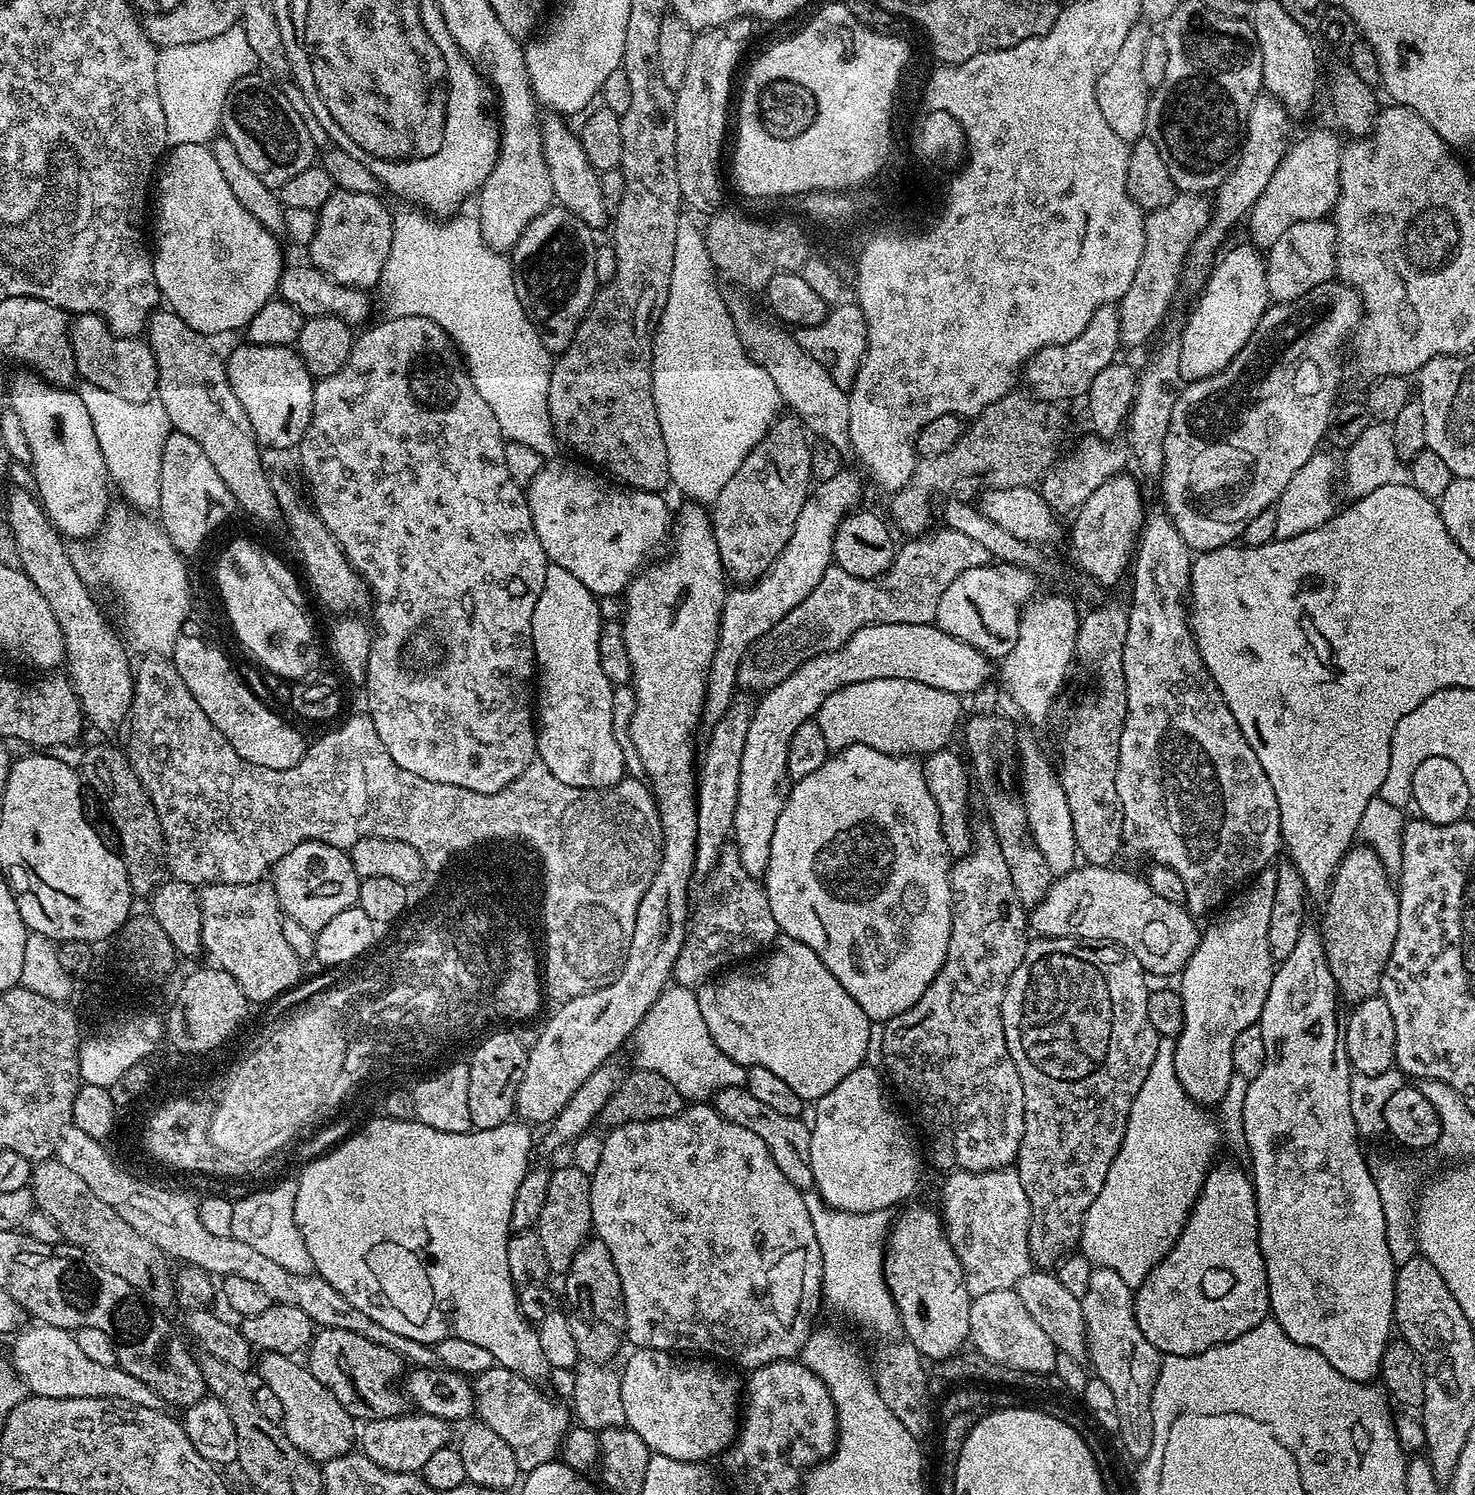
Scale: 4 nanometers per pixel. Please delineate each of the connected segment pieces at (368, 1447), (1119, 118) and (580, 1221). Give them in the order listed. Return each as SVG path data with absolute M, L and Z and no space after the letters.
M405 1414L378 1418L367 1421L358 1432L358 1448L370 1462L378 1462L378 1466L387 1472L419 1473L426 1466L426 1461L449 1443L452 1436L450 1424L442 1418L423 1414Z
M1144 22L1130 26L1130 34L1126 34L1118 54L1114 54L1114 62L1110 62L1110 66L1101 68L1096 83L1098 110L1102 110L1102 118L1106 118L1110 130L1114 130L1114 134L1118 134L1118 138L1122 138L1129 146L1135 140L1145 139L1146 136L1150 89L1142 79L1142 58L1146 51L1146 42L1150 42L1150 38L1154 35L1153 29L1148 29L1147 26L1149 27Z
M571 1166L555 1169L546 1190L546 1206L542 1206L540 1220L535 1231L542 1238L542 1250L546 1250L549 1273L567 1273L574 1262L574 1254L589 1239L592 1232L592 1211L590 1210L591 1179L582 1170Z

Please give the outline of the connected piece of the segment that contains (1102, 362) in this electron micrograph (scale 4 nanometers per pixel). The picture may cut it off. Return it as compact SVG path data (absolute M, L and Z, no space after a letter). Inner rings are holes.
M1115 307L1100 308L1094 314L1094 318L1090 318L1090 322L1086 326L1086 330L1082 330L1082 334L1078 338L1074 338L1065 344L1051 344L1042 350L1034 353L1028 363L1022 369L1022 380L1026 385L1027 391L1033 396L1037 396L1039 400L1047 400L1049 402L1065 402L1064 400L1076 400L1087 397L1090 390L1090 382L1094 382L1095 376L1106 370L1106 366L1110 366L1116 359L1116 351L1121 351L1120 343L1120 313Z

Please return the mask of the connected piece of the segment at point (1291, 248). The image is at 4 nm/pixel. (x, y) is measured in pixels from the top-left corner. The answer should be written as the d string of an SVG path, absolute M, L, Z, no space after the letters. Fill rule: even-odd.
M1331 219L1298 222L1266 250L1266 286L1273 301L1297 300L1336 276L1336 226Z

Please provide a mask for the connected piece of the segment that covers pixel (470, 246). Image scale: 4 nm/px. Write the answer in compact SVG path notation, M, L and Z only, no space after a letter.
M420 210L408 211L412 212L397 215L392 222L394 238L382 277L387 315L421 316L438 322L438 326L448 332L462 353L478 394L482 394L490 410L494 410L494 418L498 418L498 426L505 441L522 442L522 446L530 446L530 450L552 454L548 452L558 448L548 413L548 391L554 356L544 349L537 325L532 323L528 311L518 298L511 259L505 253L495 252L482 238L479 219L472 217L471 220L468 216L460 216L461 214L440 219Z

